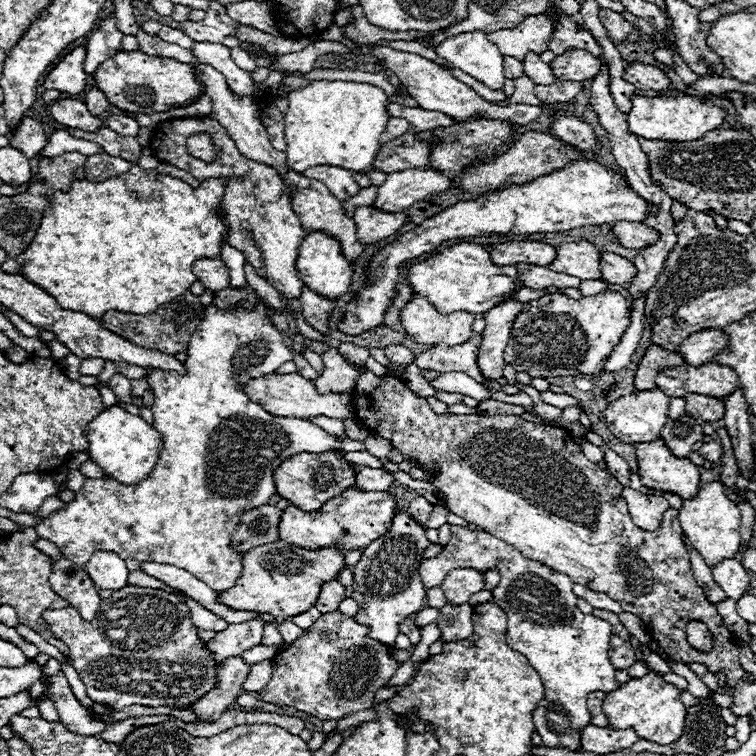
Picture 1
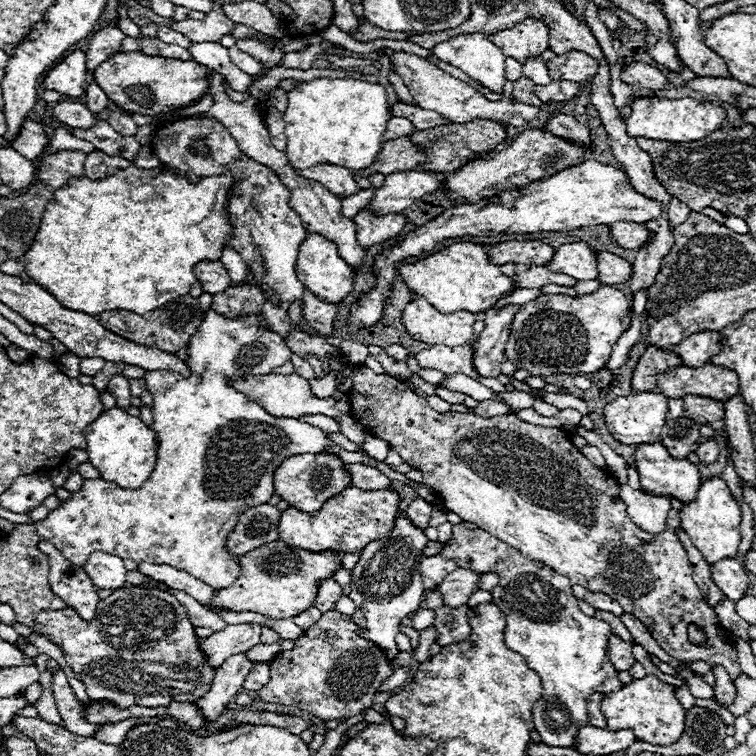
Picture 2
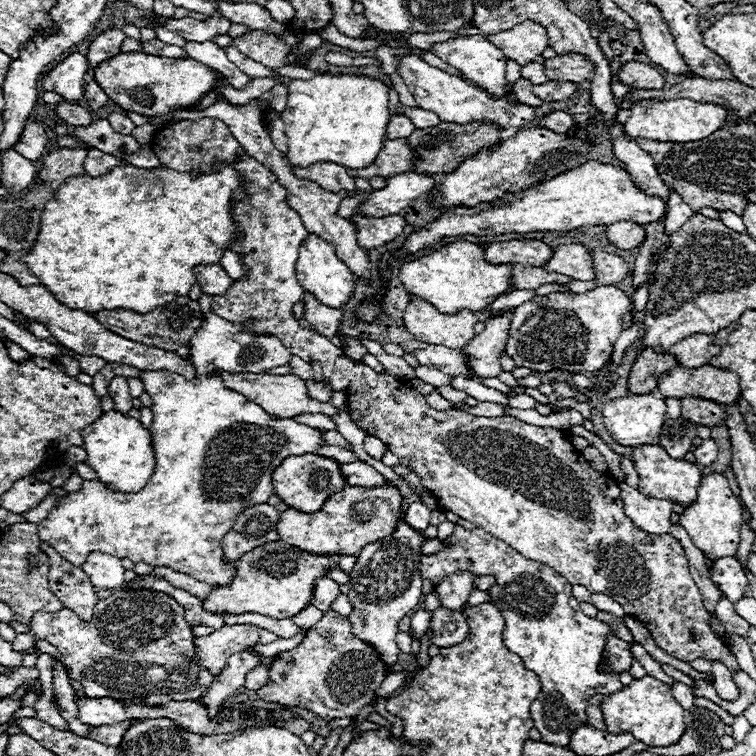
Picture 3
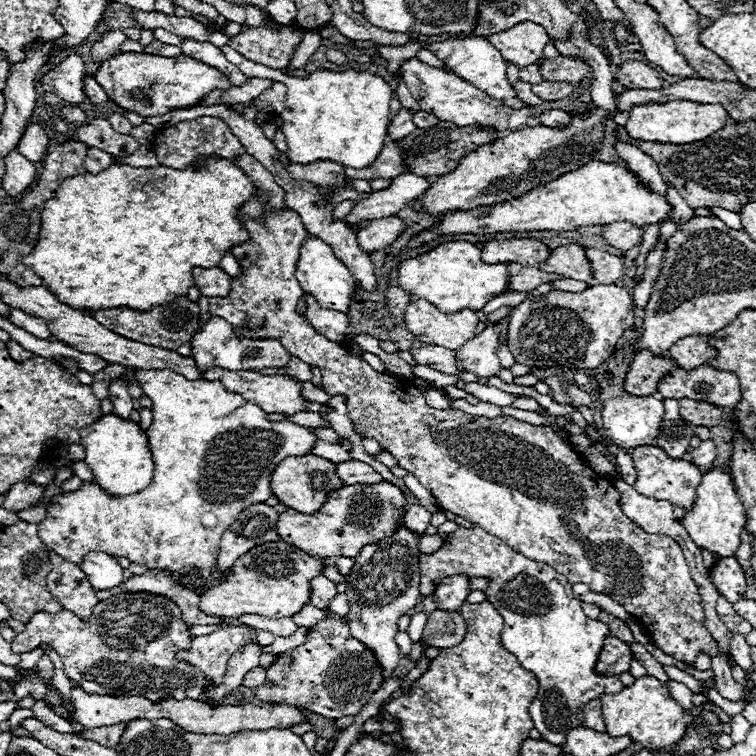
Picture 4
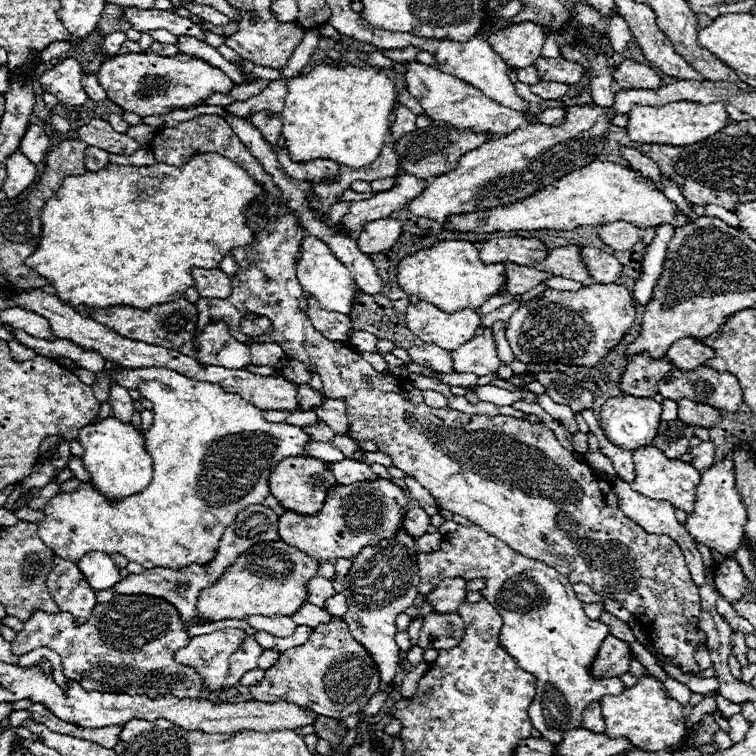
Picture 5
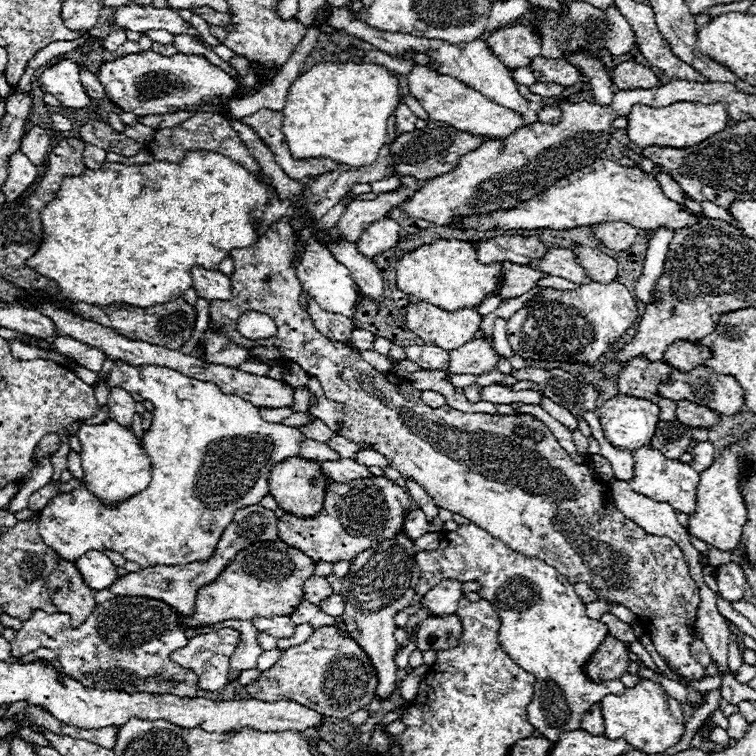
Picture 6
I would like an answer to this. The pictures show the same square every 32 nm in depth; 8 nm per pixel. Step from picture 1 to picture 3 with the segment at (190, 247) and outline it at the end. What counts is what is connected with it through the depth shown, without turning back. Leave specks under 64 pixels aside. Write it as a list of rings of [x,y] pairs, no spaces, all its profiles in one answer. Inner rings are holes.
[[[216,164],[218,170],[210,172],[210,174],[192,174],[192,172],[176,172],[172,168],[166,166],[158,166],[158,168],[134,168],[134,166],[116,166],[112,168],[112,172],[106,172],[104,176],[98,178],[90,178],[90,176],[72,176],[68,178],[54,194],[52,200],[46,202],[46,208],[42,212],[42,224],[40,224],[40,234],[36,238],[34,250],[30,250],[30,254],[22,256],[22,262],[30,268],[30,272],[58,298],[58,302],[62,302],[64,306],[70,308],[78,308],[84,310],[88,314],[96,314],[98,310],[110,310],[110,308],[126,308],[126,310],[134,310],[134,312],[148,312],[152,308],[158,308],[162,304],[172,302],[176,296],[186,296],[188,290],[192,288],[194,274],[192,268],[198,264],[216,264],[220,262],[220,258],[224,256],[224,250],[238,238],[242,238],[242,234],[238,232],[238,226],[232,218],[232,206],[234,202],[246,198],[246,188],[244,186],[244,178],[240,176],[238,170],[234,170],[230,164]]]

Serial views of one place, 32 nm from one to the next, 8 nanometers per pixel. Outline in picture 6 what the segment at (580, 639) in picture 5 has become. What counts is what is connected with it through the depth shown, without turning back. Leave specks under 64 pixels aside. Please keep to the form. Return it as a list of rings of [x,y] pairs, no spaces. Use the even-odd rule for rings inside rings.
[[[470,522],[460,524],[454,532],[442,532],[438,548],[418,552],[416,564],[420,568],[418,594],[426,594],[444,578],[480,582],[480,596],[488,600],[500,616],[498,642],[502,650],[536,678],[534,696],[528,706],[528,720],[546,740],[556,742],[562,732],[580,726],[582,716],[592,704],[608,694],[618,696],[626,690],[620,680],[592,684],[582,674],[582,666],[608,636],[608,628],[600,620],[586,616],[586,606],[572,584],[540,558],[518,554],[498,538],[484,538],[484,530]]]

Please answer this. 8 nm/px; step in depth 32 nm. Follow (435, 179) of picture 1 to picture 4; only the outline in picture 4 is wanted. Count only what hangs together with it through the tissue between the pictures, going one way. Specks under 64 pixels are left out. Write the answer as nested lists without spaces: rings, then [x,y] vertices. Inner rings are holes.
[[[410,172],[400,174],[392,180],[390,188],[372,192],[370,198],[356,202],[356,206],[344,218],[344,222],[350,224],[358,232],[362,220],[376,220],[376,218],[386,218],[386,216],[398,214],[400,208],[404,208],[408,202],[420,198],[428,188],[430,188],[430,182],[426,178],[420,178]]]

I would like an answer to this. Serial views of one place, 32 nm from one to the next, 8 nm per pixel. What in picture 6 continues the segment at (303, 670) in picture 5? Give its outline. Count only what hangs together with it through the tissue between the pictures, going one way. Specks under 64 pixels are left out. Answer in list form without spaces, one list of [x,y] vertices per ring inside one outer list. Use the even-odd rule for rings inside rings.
[[[320,626],[304,644],[284,650],[282,658],[272,668],[264,670],[260,678],[252,680],[246,690],[252,698],[262,698],[266,702],[272,702],[274,698],[290,698],[302,706],[318,710],[322,716],[348,718],[372,702],[376,684],[374,668],[364,650],[352,638],[340,636],[336,626]]]

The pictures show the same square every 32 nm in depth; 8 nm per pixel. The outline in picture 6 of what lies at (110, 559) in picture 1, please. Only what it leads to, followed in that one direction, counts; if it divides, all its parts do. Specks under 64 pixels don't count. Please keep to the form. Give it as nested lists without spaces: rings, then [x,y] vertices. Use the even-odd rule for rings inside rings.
[[[98,550],[86,552],[82,558],[74,560],[74,564],[76,564],[82,580],[86,582],[86,586],[90,586],[92,590],[110,588],[110,584],[118,578],[116,566],[110,562],[108,556],[104,556]]]

